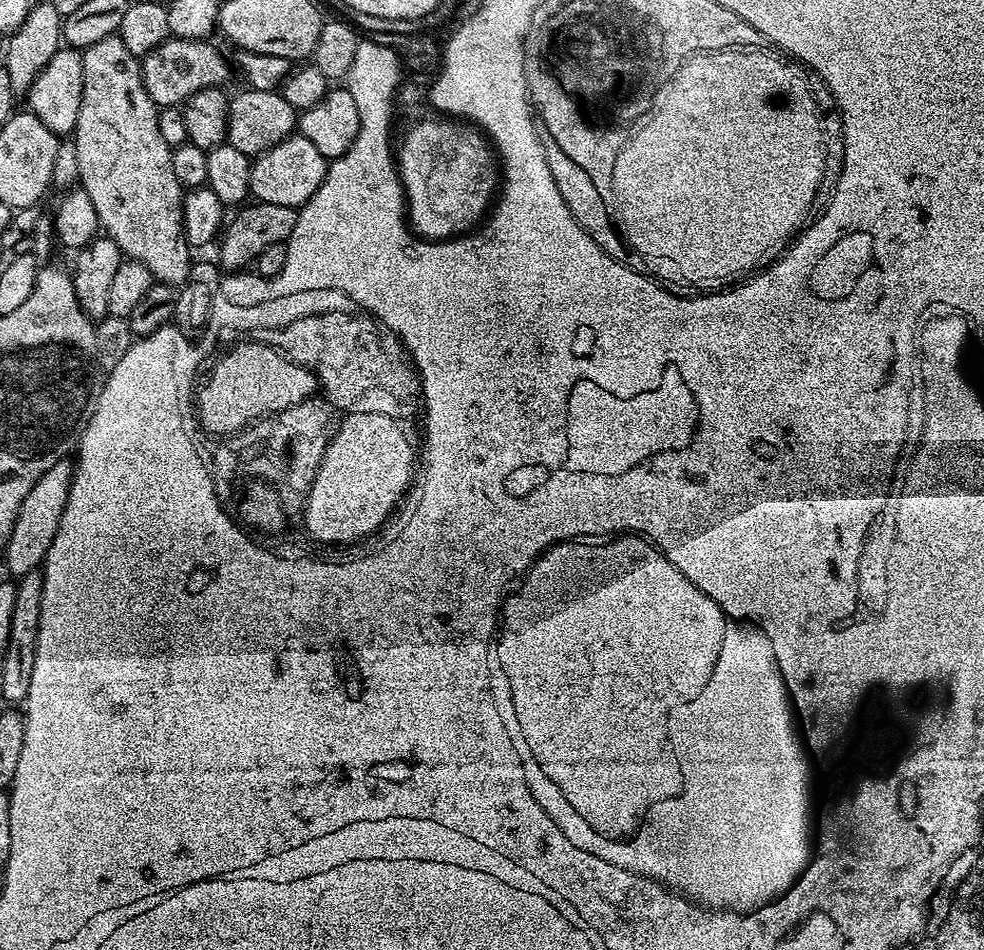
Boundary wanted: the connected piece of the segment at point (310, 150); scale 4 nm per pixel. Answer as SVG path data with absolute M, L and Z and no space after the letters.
M299 134L287 136L282 142L278 142L270 150L260 153L252 160L250 170L250 193L259 203L273 204L274 206L290 206L299 210L307 200L322 186L322 178L326 178L329 161L311 144L310 138Z

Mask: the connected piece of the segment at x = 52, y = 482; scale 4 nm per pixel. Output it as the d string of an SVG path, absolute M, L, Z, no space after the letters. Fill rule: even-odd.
M65 458L54 462L38 482L34 482L34 490L26 494L18 509L18 522L14 522L14 534L2 545L4 564L19 578L37 571L43 565L46 554L54 542L54 534L58 534L58 522L62 522L62 512L66 510L66 502L70 498L70 486L74 475L74 464Z

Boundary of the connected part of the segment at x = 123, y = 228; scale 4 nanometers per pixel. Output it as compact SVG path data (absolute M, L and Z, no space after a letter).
M119 35L94 42L83 49L82 55L82 106L78 110L74 133L80 171L79 187L88 195L90 202L94 202L101 229L120 247L127 259L145 264L159 283L184 284L194 263L193 257L188 257L190 249L184 236L185 189L181 188L178 178L174 178L172 149L158 130L160 113L150 94L146 94L146 86L140 77L140 60L126 50Z

